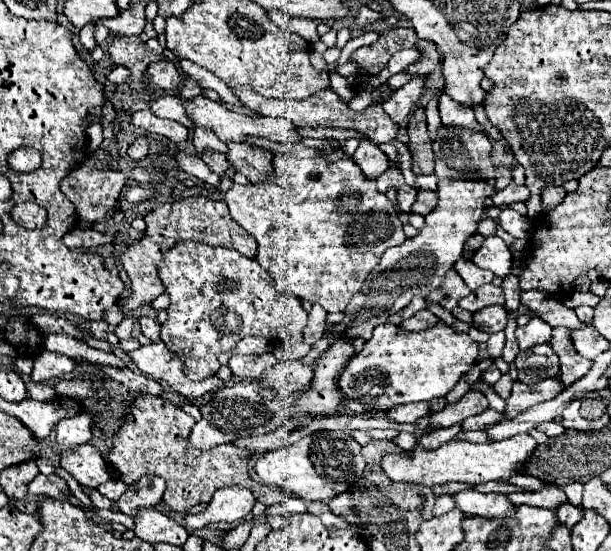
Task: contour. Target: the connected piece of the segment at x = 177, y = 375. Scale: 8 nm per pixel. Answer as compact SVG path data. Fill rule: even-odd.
M152 342L148 346L140 346L138 350L128 354L138 370L154 380L166 382L178 394L186 398L202 398L206 392L222 388L224 382L216 376L210 376L202 382L192 382L182 374L182 362L178 362L176 354L170 354L164 342Z

